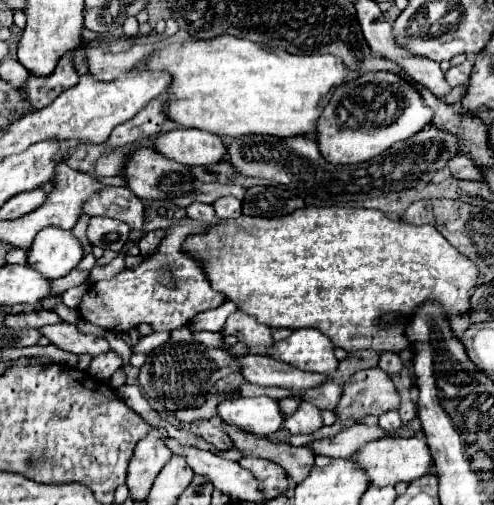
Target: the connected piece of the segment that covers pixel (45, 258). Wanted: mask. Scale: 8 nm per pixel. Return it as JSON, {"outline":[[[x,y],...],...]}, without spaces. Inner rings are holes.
{"outline":[[[51,226],[35,236],[27,262],[37,272],[43,272],[47,280],[55,280],[69,274],[81,262],[83,254],[83,244],[71,230]]]}

